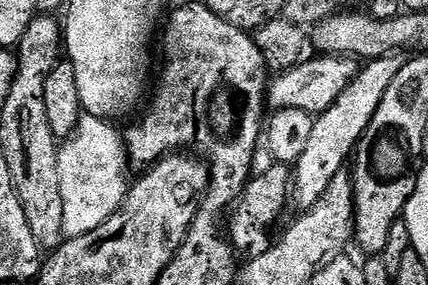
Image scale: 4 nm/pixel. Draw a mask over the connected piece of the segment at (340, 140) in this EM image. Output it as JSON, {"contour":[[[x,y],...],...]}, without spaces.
{"contour":[[[402,51],[381,56],[377,60],[368,60],[335,103],[327,111],[316,116],[311,136],[307,139],[307,145],[293,169],[290,188],[290,202],[293,207],[296,206],[300,212],[313,207],[335,175],[344,170],[346,163],[356,150],[356,145],[370,125],[371,119],[374,118],[383,95],[391,85],[391,80],[399,75],[399,71],[406,65],[408,58],[408,54]]]}

